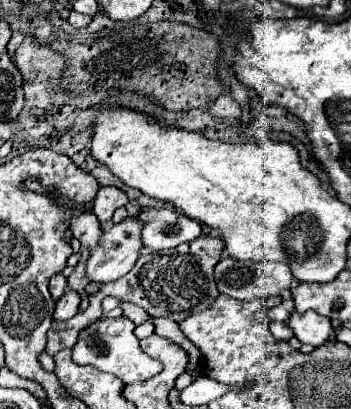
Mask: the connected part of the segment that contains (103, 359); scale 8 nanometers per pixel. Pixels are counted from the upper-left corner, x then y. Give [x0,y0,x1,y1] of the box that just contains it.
[73,316,161,382]

